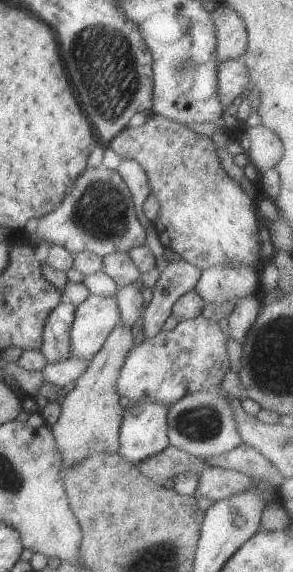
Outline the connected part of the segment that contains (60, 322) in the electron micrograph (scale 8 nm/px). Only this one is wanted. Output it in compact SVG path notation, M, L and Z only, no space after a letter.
M60 302L52 308L48 317L45 319L41 331L41 348L39 349L43 356L46 356L47 363L54 363L58 358L48 358L48 350L58 348L58 336L62 338L62 332L69 332L70 308L74 306L68 302Z

